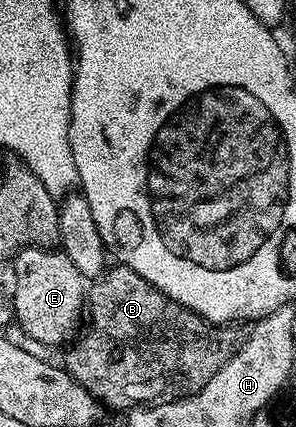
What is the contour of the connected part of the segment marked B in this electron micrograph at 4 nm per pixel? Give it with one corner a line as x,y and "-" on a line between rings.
120,265
110,266
92,280
87,291
87,323
88,319
85,336
72,344
74,347
66,353
63,367
106,408
129,409
134,405
153,405
160,399
168,401
194,395
231,361
243,342
243,335
237,332
236,326
208,323
203,316
171,301
158,287
143,281
135,269

